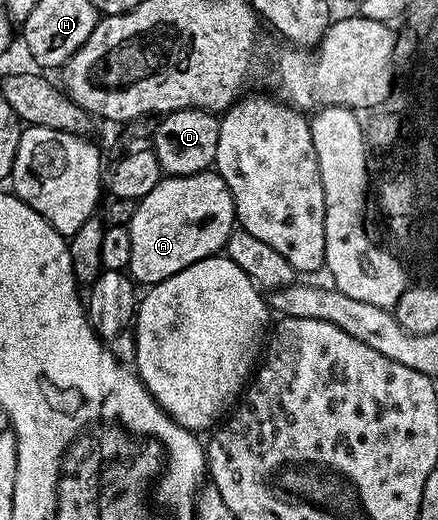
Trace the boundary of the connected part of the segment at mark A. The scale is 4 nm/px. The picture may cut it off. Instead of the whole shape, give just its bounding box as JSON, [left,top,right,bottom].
[127,169,237,287]

